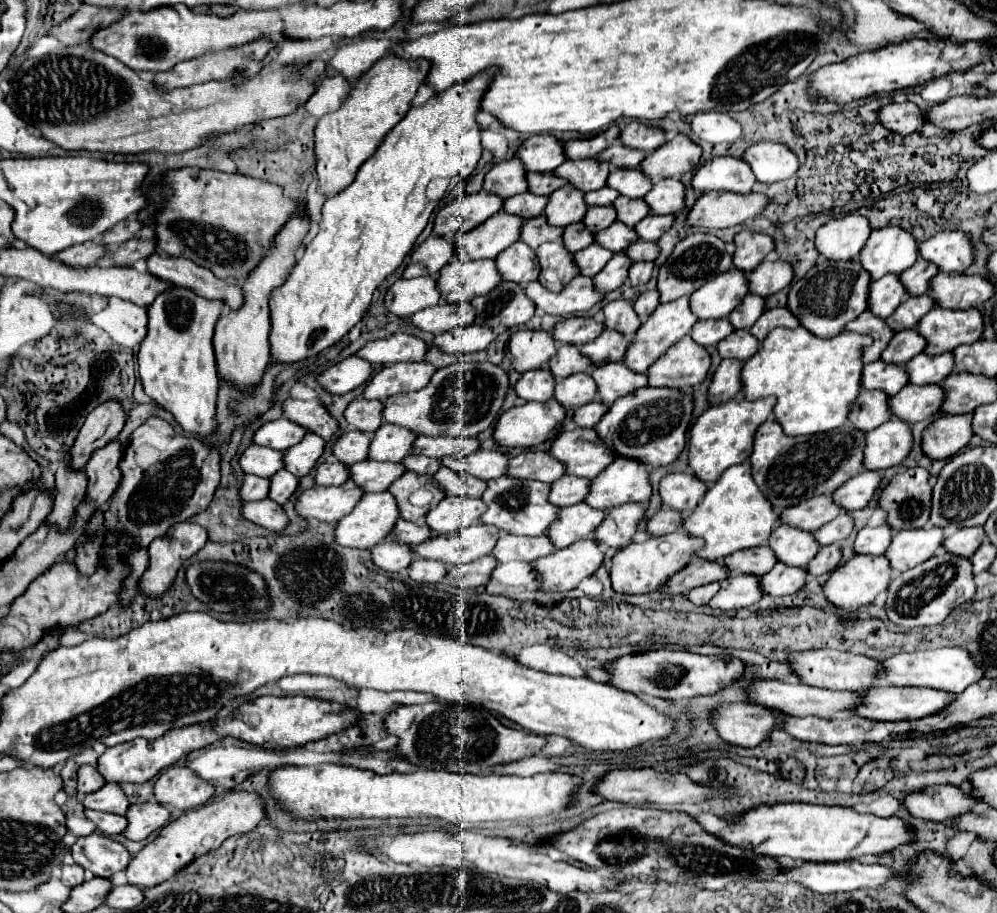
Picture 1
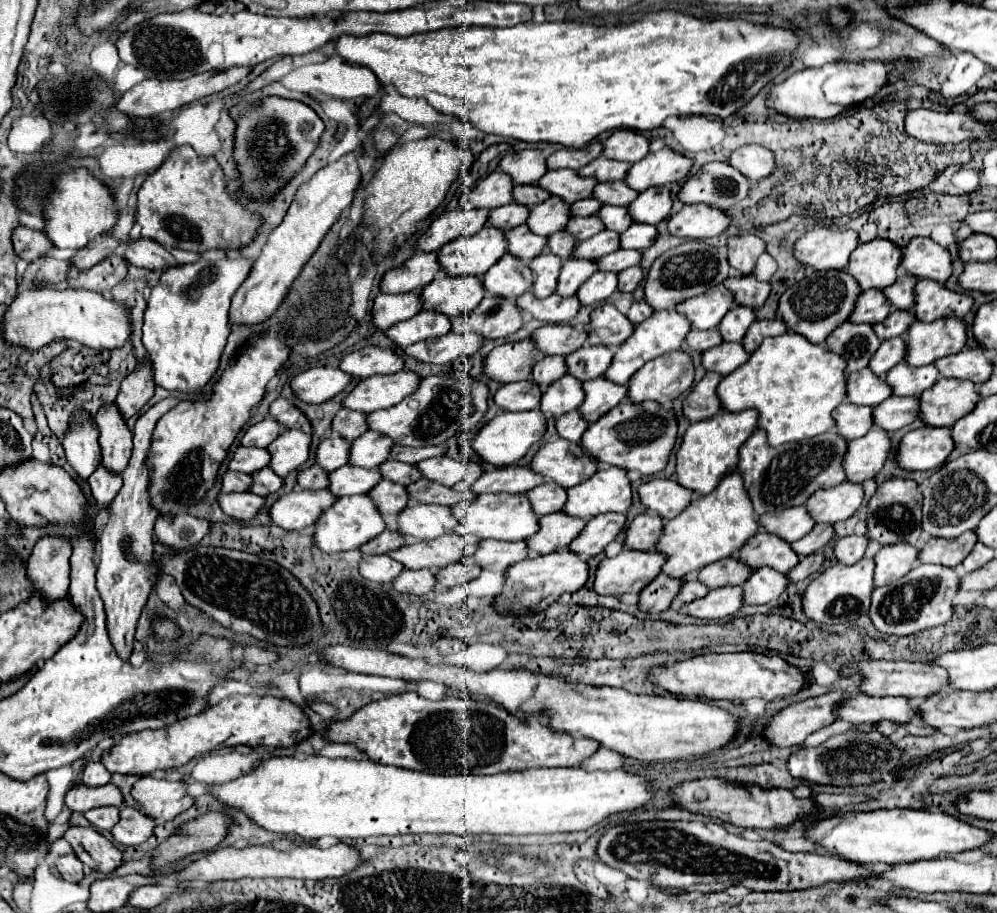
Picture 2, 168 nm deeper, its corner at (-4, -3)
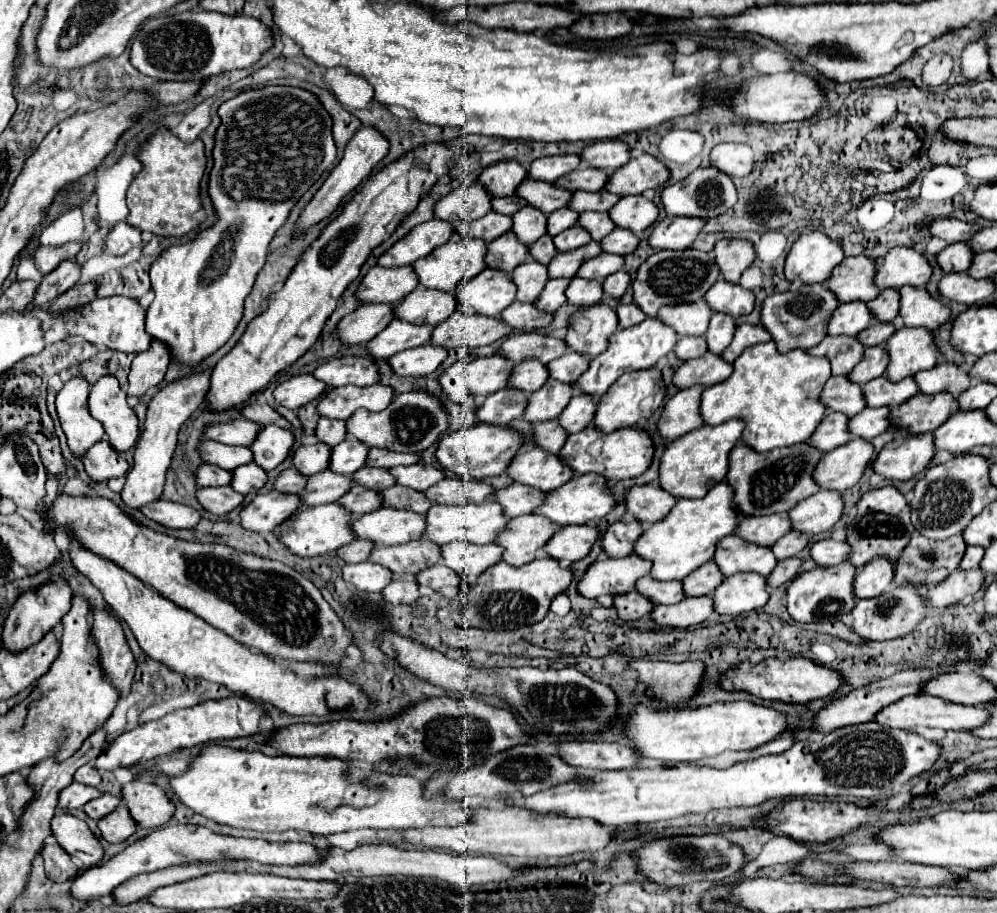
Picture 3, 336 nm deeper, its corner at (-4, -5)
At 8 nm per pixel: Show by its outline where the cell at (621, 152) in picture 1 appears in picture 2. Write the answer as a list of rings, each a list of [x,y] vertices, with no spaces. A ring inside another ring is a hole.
[[[600,155],[596,161],[588,163],[584,169],[580,169],[580,175],[596,177],[598,181],[624,181],[628,175],[630,165],[624,161],[612,161],[604,155]]]

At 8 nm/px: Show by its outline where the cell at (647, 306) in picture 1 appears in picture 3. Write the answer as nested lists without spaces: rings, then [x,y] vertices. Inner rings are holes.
[[[630,303],[630,305],[618,305],[616,315],[618,315],[618,325],[620,327],[632,327],[632,325],[638,325],[638,323],[642,323],[646,319],[646,315],[634,303]]]

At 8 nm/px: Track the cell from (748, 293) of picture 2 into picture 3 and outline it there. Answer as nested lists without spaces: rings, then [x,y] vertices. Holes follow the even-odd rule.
[[[718,279],[708,293],[704,295],[706,303],[712,307],[712,311],[722,311],[732,317],[748,315],[754,309],[754,293],[748,289],[742,289],[740,285],[732,285],[724,279]]]

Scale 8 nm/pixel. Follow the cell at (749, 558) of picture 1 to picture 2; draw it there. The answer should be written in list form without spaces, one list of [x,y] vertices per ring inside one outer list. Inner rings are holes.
[[[726,557],[712,565],[706,565],[698,573],[698,579],[704,585],[716,589],[716,587],[724,587],[724,585],[742,585],[742,581],[748,579],[752,575],[752,571],[754,569],[750,565],[744,565],[740,559]]]

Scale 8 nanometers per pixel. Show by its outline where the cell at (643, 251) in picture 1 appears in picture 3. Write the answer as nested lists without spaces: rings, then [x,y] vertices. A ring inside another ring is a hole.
[[[600,253],[588,261],[582,263],[582,267],[578,269],[578,275],[584,279],[596,279],[602,281],[608,275],[620,271],[624,267],[624,259],[620,255],[610,255],[610,253]]]

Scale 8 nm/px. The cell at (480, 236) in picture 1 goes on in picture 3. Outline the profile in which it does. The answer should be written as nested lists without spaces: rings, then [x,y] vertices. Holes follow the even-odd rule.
[[[450,239],[448,243],[436,247],[430,255],[426,255],[424,259],[416,259],[412,263],[412,269],[418,277],[418,283],[426,289],[438,289],[438,291],[448,291],[452,293],[458,283],[462,283],[464,279],[468,277],[474,277],[478,275],[480,271],[486,269],[486,263],[484,263],[484,255],[486,255],[486,243],[480,241],[480,239],[462,239],[462,241],[454,241]]]

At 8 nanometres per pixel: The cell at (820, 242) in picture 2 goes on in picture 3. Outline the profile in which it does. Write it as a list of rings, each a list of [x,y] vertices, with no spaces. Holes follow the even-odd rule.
[[[820,231],[804,233],[792,245],[784,275],[788,281],[800,279],[802,283],[824,283],[832,269],[844,259],[842,247]]]

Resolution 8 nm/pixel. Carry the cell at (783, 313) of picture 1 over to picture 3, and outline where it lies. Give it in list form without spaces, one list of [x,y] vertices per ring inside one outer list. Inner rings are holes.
[[[742,323],[742,325],[736,327],[734,339],[732,339],[732,347],[728,345],[728,347],[722,351],[722,359],[728,361],[728,363],[732,363],[746,347],[752,347],[752,345],[764,343],[764,341],[770,341],[770,333],[764,331],[764,327]]]

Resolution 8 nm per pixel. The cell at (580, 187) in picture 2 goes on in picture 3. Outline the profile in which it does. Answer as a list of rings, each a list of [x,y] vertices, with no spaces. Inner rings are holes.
[[[526,179],[524,183],[520,183],[520,187],[516,187],[516,193],[520,195],[520,199],[524,199],[528,205],[544,211],[546,215],[566,207],[572,193],[560,187],[554,187],[552,183],[544,183],[544,181],[536,181],[536,179]]]

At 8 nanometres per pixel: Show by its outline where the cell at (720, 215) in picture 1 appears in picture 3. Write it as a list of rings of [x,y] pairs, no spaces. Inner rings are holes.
[[[664,217],[654,225],[648,243],[656,251],[688,249],[702,231],[704,223],[706,223],[704,219],[696,219],[696,217]]]

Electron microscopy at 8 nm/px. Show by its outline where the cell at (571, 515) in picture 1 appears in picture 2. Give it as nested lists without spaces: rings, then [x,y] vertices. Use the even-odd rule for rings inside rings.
[[[550,513],[540,517],[540,531],[526,539],[530,557],[568,549],[584,525],[586,521],[580,521],[580,517],[568,517],[566,513]]]

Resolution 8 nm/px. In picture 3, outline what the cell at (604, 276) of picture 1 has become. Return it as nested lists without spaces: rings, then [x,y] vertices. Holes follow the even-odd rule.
[[[572,277],[566,287],[566,301],[576,307],[588,307],[596,305],[602,299],[602,283],[600,281],[588,281],[582,277]]]

